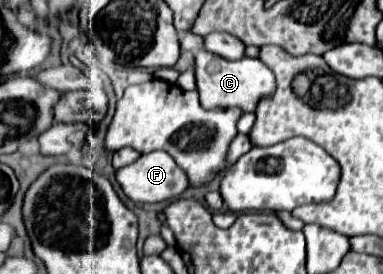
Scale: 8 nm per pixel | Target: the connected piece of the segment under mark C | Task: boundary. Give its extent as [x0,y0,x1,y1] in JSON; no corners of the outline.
[195,51,277,111]

